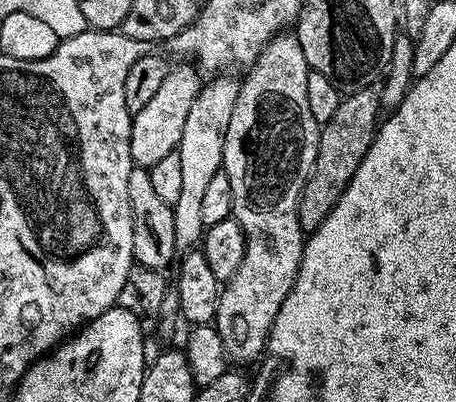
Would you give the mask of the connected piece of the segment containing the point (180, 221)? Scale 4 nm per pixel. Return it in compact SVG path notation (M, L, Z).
M217 75L201 88L200 94L186 115L186 127L182 127L182 139L178 152L182 159L182 188L178 191L178 203L174 211L174 239L177 250L192 251L201 244L205 225L202 223L202 199L210 179L221 172L224 163L226 127L230 127L230 115L234 115L234 103L238 103L240 81L232 75Z

